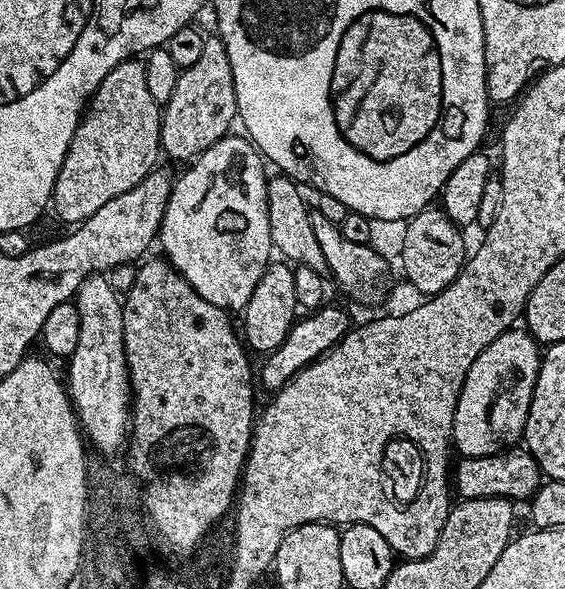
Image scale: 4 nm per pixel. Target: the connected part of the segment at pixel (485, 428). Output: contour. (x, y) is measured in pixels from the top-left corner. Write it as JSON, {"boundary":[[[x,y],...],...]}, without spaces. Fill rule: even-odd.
{"boundary":[[[509,329],[484,347],[467,370],[463,386],[460,388],[453,415],[453,444],[461,452],[462,457],[483,457],[502,451],[512,445],[513,440],[525,431],[525,419],[530,412],[530,402],[535,390],[535,382],[539,374],[539,366],[543,355],[542,349],[528,331]]]}

